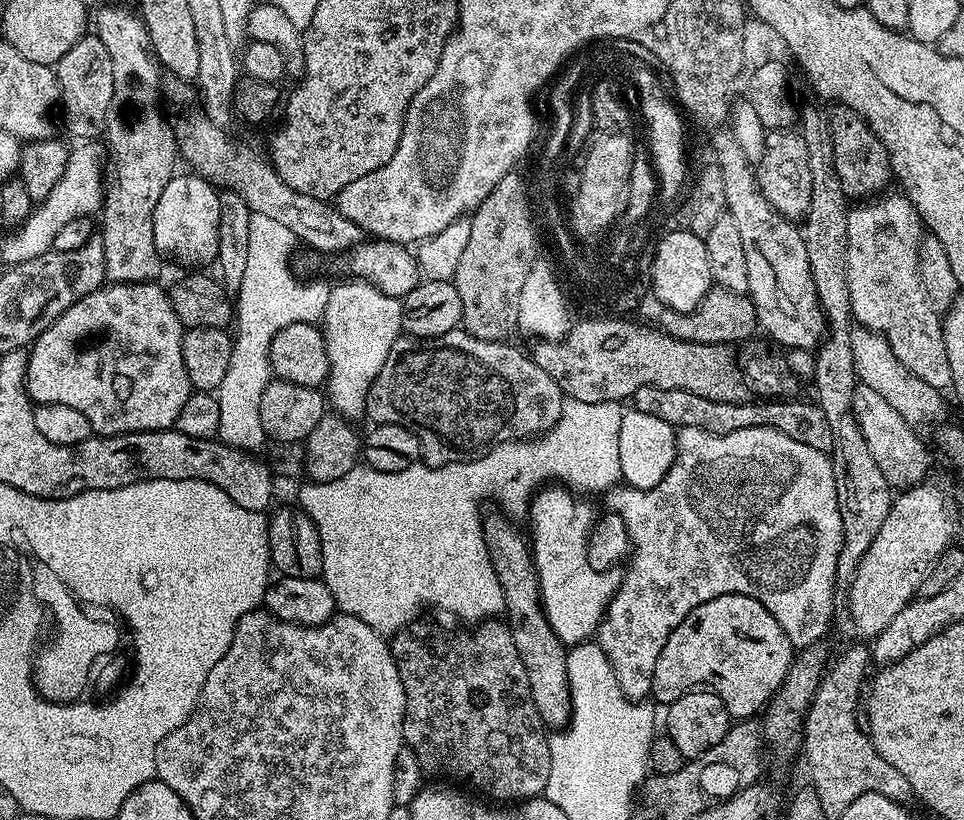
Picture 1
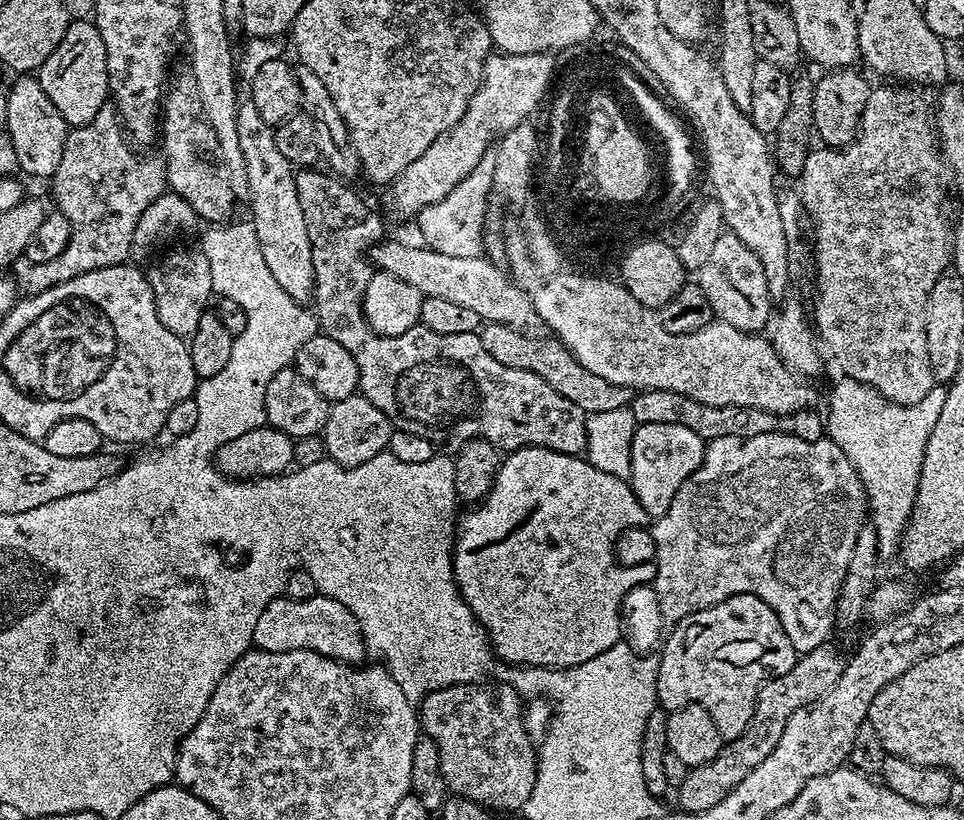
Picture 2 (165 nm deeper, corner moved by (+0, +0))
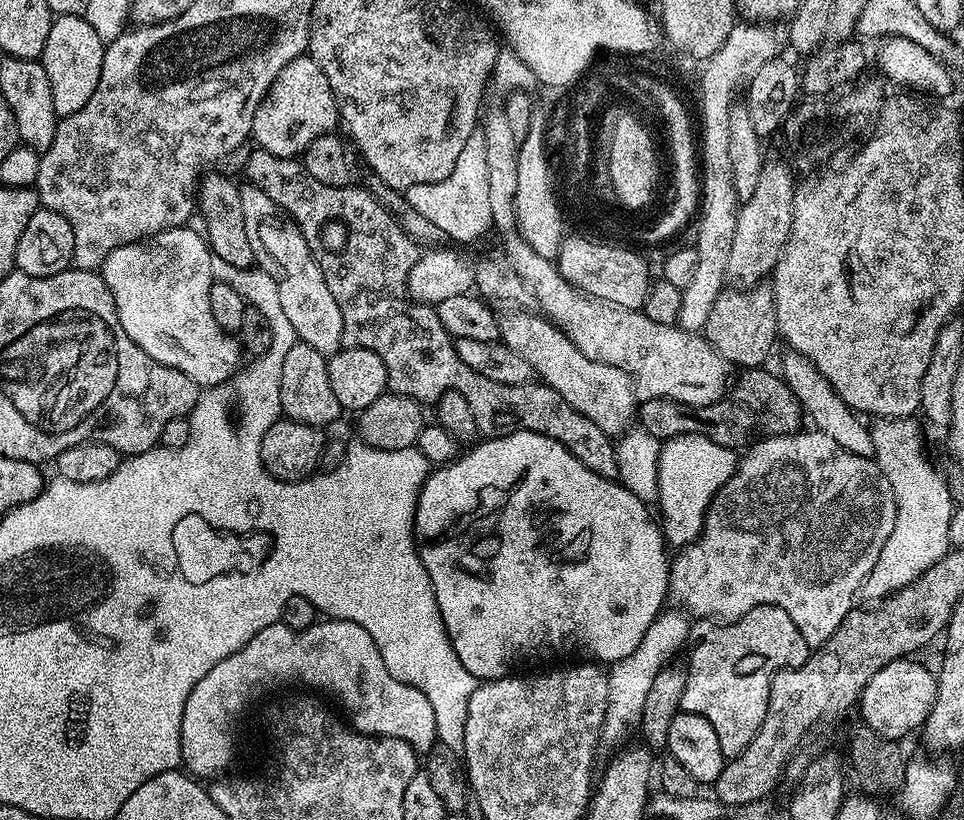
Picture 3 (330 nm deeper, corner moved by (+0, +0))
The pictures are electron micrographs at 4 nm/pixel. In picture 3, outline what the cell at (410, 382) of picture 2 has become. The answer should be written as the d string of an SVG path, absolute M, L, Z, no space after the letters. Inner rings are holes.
M256 148L248 156L248 161L244 164L244 172L247 183L256 184L267 196L273 200L277 209L281 213L286 212L287 216L299 228L303 237L306 238L307 245L310 246L311 252L314 254L315 261L318 262L319 269L322 270L322 276L326 278L326 284L329 287L330 294L334 297L334 302L338 302L338 310L342 310L342 322L344 323L344 344L361 348L362 350L374 350L374 354L378 354L378 358L382 358L382 366L386 366L386 378L388 379L388 391L396 392L400 396L405 396L411 400L416 400L422 406L435 405L436 401L442 398L442 394L446 394L450 390L458 390L458 394L462 394L462 398L466 398L466 402L470 402L470 410L474 410L474 418L476 419L477 429L481 433L487 434L489 437L502 436L510 432L537 432L546 438L554 438L562 446L566 446L566 450L570 450L570 454L574 454L574 458L578 458L578 462L582 462L582 466L586 466L590 470L594 470L599 476L609 478L617 475L616 470L616 447L609 436L602 430L598 430L598 426L594 426L594 422L590 422L590 418L586 418L586 414L578 414L578 410L574 410L574 406L570 406L570 402L566 402L566 398L562 398L562 394L558 394L554 389L548 387L543 382L529 382L527 384L519 384L518 386L506 386L502 382L490 382L490 378L482 378L482 374L478 374L474 370L470 370L470 366L466 366L466 362L462 362L462 358L458 358L456 345L447 330L442 326L442 322L438 322L438 314L435 307L426 304L417 304L415 300L409 298L408 295L408 275L414 266L418 255L418 245L416 241L410 239L402 230L402 226L390 214L389 210L383 203L368 191L367 187L351 184L346 187L328 186L324 182L320 182L318 178L313 178L304 167L299 159L291 156L275 156L266 150Z

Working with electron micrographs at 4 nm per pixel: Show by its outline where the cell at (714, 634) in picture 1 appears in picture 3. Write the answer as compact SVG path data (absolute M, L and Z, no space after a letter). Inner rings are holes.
M763 604L750 610L742 618L731 622L712 626L708 633L691 645L692 653L686 657L688 677L686 678L686 691L682 694L680 703L681 712L698 714L714 726L714 734L718 734L718 742L722 746L725 761L733 760L742 754L754 742L754 736L762 726L768 710L770 698L770 684L776 673L783 668L800 668L810 655L806 638L798 634L798 626L790 619L790 614L778 606Z

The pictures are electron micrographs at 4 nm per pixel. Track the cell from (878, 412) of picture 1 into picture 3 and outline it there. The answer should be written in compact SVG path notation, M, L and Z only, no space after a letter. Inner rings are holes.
M502 110L483 117L482 135L486 142L486 171L490 186L490 214L492 228L505 236L503 259L522 278L525 289L536 299L535 307L556 327L563 330L586 354L618 366L632 378L632 387L641 401L650 398L677 400L693 410L709 408L725 399L730 388L730 365L712 348L703 335L685 332L679 326L659 324L646 318L643 310L618 306L602 298L594 298L562 278L555 260L542 258L518 234L514 198L518 188L518 142L514 130Z

